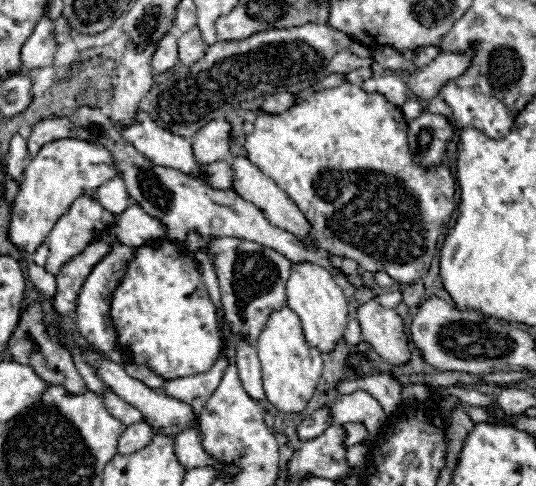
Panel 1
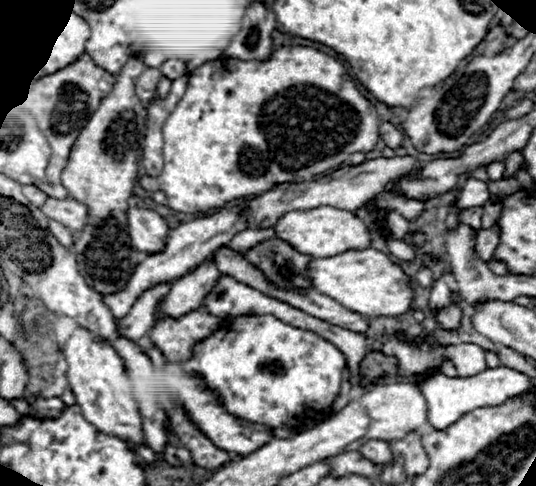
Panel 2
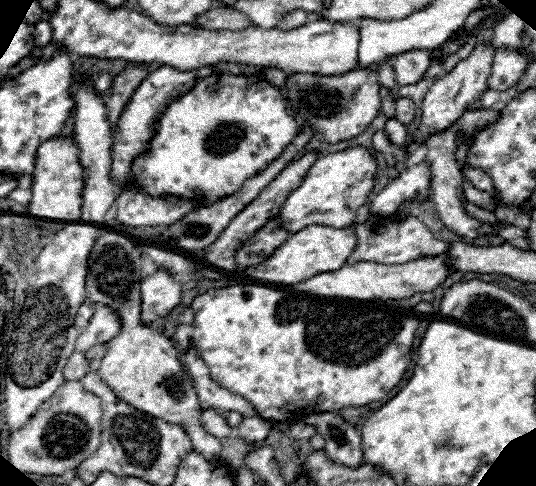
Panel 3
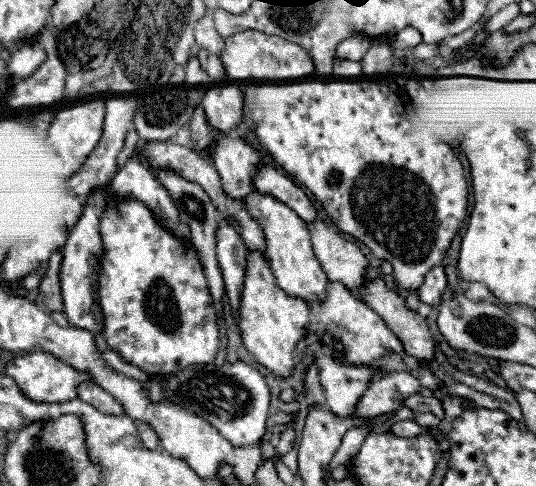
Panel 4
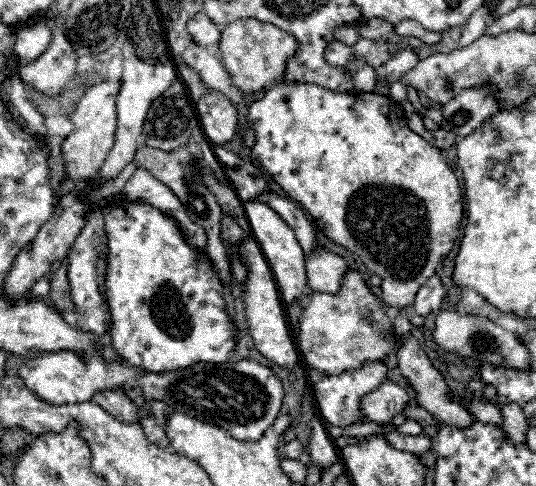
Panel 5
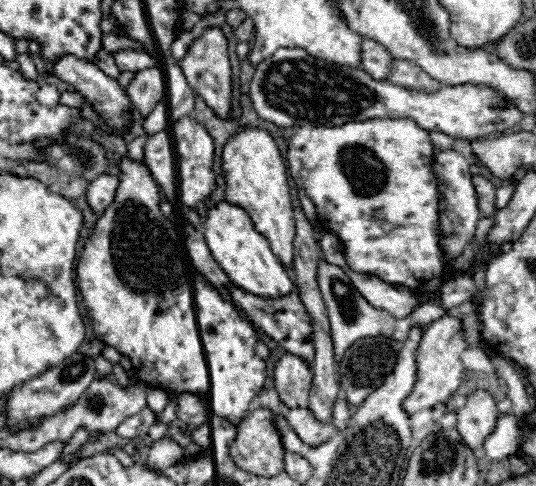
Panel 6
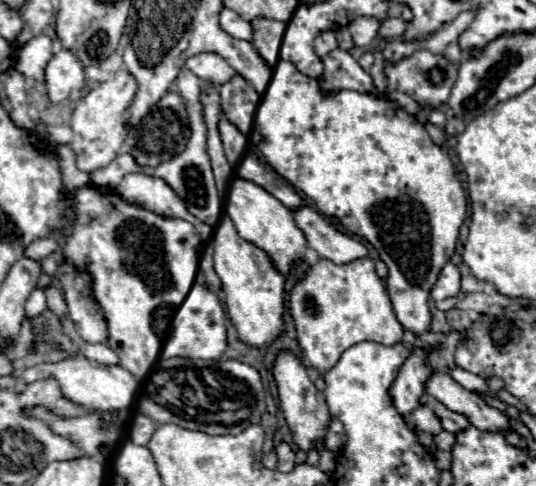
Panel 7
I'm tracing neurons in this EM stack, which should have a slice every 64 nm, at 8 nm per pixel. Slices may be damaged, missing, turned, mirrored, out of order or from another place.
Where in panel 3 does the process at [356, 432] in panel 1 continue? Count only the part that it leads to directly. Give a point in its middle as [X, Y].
[480, 179]

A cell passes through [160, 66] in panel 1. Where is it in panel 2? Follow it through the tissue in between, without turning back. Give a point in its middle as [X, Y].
[61, 232]

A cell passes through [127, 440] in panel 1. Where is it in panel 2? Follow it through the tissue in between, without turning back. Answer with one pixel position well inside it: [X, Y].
[380, 452]

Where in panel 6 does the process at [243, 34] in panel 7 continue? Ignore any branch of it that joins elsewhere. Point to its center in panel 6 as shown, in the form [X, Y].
[297, 467]

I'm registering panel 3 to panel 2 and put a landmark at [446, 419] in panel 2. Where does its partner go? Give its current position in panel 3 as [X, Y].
[366, 21]

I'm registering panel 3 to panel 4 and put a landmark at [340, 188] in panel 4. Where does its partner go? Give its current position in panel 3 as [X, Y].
[299, 307]

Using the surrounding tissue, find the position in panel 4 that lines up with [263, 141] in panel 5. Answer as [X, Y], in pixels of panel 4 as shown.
[270, 122]

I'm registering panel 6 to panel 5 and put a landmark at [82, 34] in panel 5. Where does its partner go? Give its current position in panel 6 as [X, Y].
[453, 452]

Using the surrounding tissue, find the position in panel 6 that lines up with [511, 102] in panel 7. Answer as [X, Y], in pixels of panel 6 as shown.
[27, 376]

